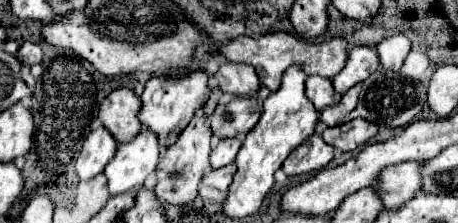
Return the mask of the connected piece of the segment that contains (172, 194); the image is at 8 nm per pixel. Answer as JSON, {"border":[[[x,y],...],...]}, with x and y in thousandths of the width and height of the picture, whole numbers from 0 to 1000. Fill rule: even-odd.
{"border":[[[428,516],[406,561],[406,578],[389,605],[389,632],[362,668],[358,704],[345,731],[345,758],[341,758],[341,785],[345,785],[341,874],[345,874],[345,892],[376,910],[376,919],[410,919],[415,901],[428,892],[432,821],[445,794],[445,776],[459,758],[459,731],[454,731],[459,632],[463,632],[463,596],[459,596],[454,534]]]}

